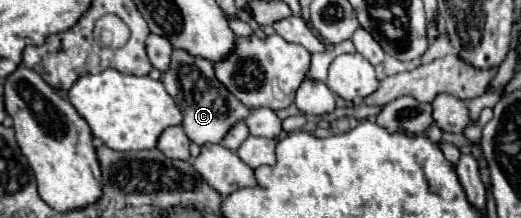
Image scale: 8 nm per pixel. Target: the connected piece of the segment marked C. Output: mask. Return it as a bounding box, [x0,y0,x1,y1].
[161,49,249,145]

